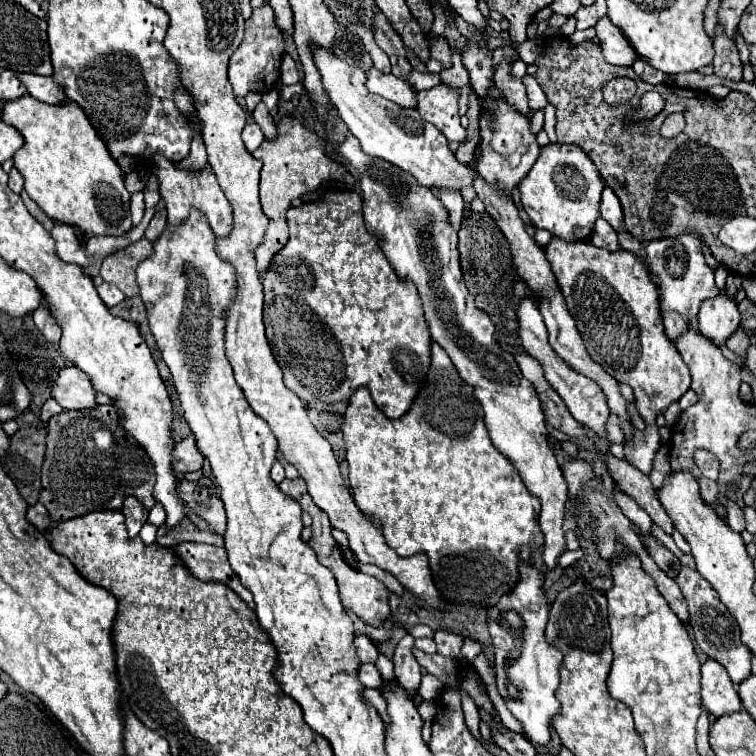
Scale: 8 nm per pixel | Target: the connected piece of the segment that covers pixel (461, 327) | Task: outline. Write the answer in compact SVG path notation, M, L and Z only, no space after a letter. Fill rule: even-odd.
M347 133L335 153L349 167L359 171L363 191L363 215L371 235L377 237L385 257L403 281L411 281L421 297L425 319L433 341L437 341L451 357L461 379L473 389L473 397L485 411L485 427L493 445L509 457L511 465L521 473L529 493L541 501L539 525L545 535L543 561L549 571L557 567L559 555L565 551L563 515L567 503L567 483L561 475L557 459L549 447L545 415L533 383L527 381L513 355L499 347L495 325L487 313L479 311L475 297L469 293L457 251L457 231L449 223L449 213L431 189L421 189L409 173L393 169L387 161L371 159L361 153L359 141Z

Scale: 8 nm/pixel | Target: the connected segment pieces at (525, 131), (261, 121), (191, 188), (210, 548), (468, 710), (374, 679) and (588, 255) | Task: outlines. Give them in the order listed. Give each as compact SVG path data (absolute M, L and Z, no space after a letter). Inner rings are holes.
M491 83L487 95L481 99L479 129L481 129L479 143L481 153L475 169L489 185L501 187L505 193L511 195L511 191L529 173L539 153L539 143L531 131L531 119L529 115L523 115L513 105L509 105L505 97L501 97L501 91L495 87L495 83Z
M263 101L255 107L253 119L255 119L255 123L263 129L265 139L275 139L275 137L277 137L277 125L275 125L275 121L273 121L273 117L271 117L271 113L267 111L267 107L265 107Z
M153 157L153 171L159 177L159 189L161 189L161 197L167 203L167 223L169 225L181 225L191 209L201 211L207 221L209 227L213 229L213 233L217 237L227 237L233 229L233 209L231 203L227 201L227 197L223 195L221 187L217 185L217 179L213 177L213 169L207 165L203 171L193 173L193 171L181 171L175 169L175 165L171 161L165 161L163 157Z
M183 541L177 543L173 551L195 577L201 581L219 581L231 587L245 603L251 605L251 593L241 585L241 581L237 581L237 575L231 571L225 547Z
M467 695L463 697L463 713L465 713L465 721L467 721L469 731L471 731L475 737L481 739L481 735L479 735L479 721L481 721L481 717L479 717L477 705L475 705Z
M367 663L367 665L359 667L359 681L365 687L377 689L377 685L381 685L381 675L379 675L379 671L377 671L377 667L373 663Z
M553 237L545 247L545 255L563 291L569 313L577 321L577 329L583 335L589 355L635 393L635 405L645 419L647 429L635 433L631 443L625 443L625 459L641 473L649 475L659 447L655 419L669 403L677 401L691 387L687 365L675 343L665 337L657 285L651 281L645 263L625 249L611 253L589 241L569 243Z

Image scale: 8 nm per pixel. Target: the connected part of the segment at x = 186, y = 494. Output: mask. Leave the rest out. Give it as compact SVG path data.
M201 477L199 481L181 479L179 493L185 505L195 513L201 515L209 527L223 535L225 531L225 509L221 509L221 499L217 495L217 485L211 477Z

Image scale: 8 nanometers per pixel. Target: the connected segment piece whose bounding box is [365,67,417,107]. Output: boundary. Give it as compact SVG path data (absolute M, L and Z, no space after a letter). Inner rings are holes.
M371 67L367 71L367 81L365 81L365 87L371 91L371 93L377 93L401 107L415 107L417 105L417 97L415 97L415 91L409 83L397 79L395 75L391 73L383 73L383 71L377 71L375 67Z

